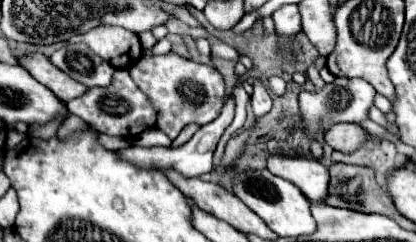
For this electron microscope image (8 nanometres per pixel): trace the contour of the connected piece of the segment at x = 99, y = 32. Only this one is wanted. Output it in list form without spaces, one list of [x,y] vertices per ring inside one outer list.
[[[99,25],[88,33],[76,35],[72,43],[86,43],[98,57],[114,67],[130,67],[140,59],[142,45],[138,34],[122,27]]]

